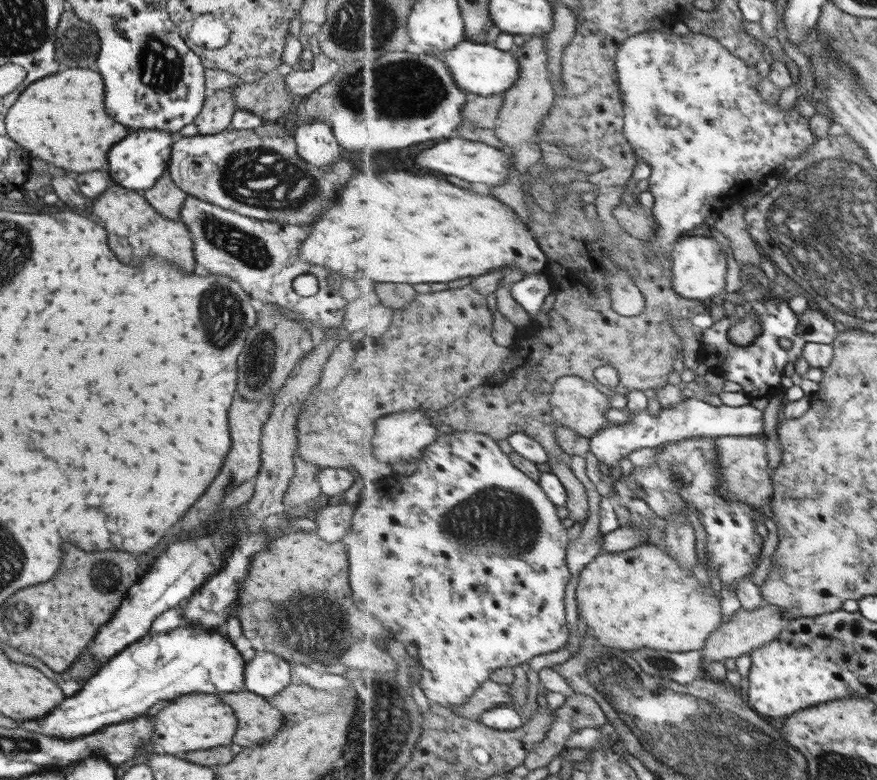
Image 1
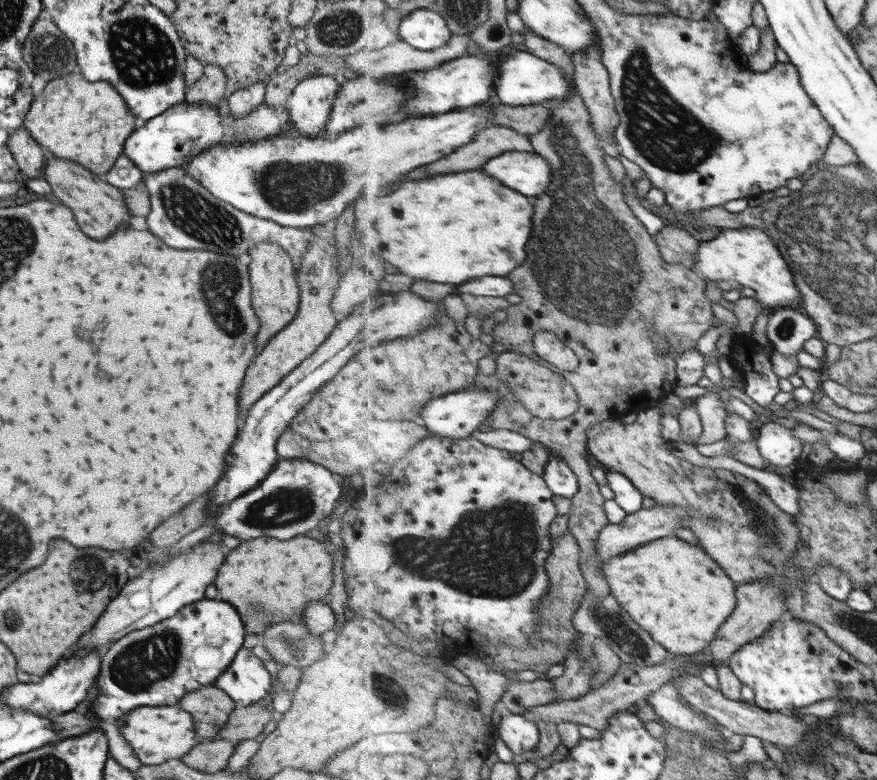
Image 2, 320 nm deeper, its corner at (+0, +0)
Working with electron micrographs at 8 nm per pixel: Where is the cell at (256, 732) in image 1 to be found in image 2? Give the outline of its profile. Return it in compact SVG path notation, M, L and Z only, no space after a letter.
M213 684L187 692L177 706L192 715L195 734L205 742L216 739L217 732L237 707L223 690Z

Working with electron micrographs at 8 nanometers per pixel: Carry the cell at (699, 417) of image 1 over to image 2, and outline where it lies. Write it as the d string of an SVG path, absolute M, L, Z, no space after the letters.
M606 469L609 484L615 492L615 500L628 513L636 513L645 508L647 496L635 485L631 477L613 469Z

